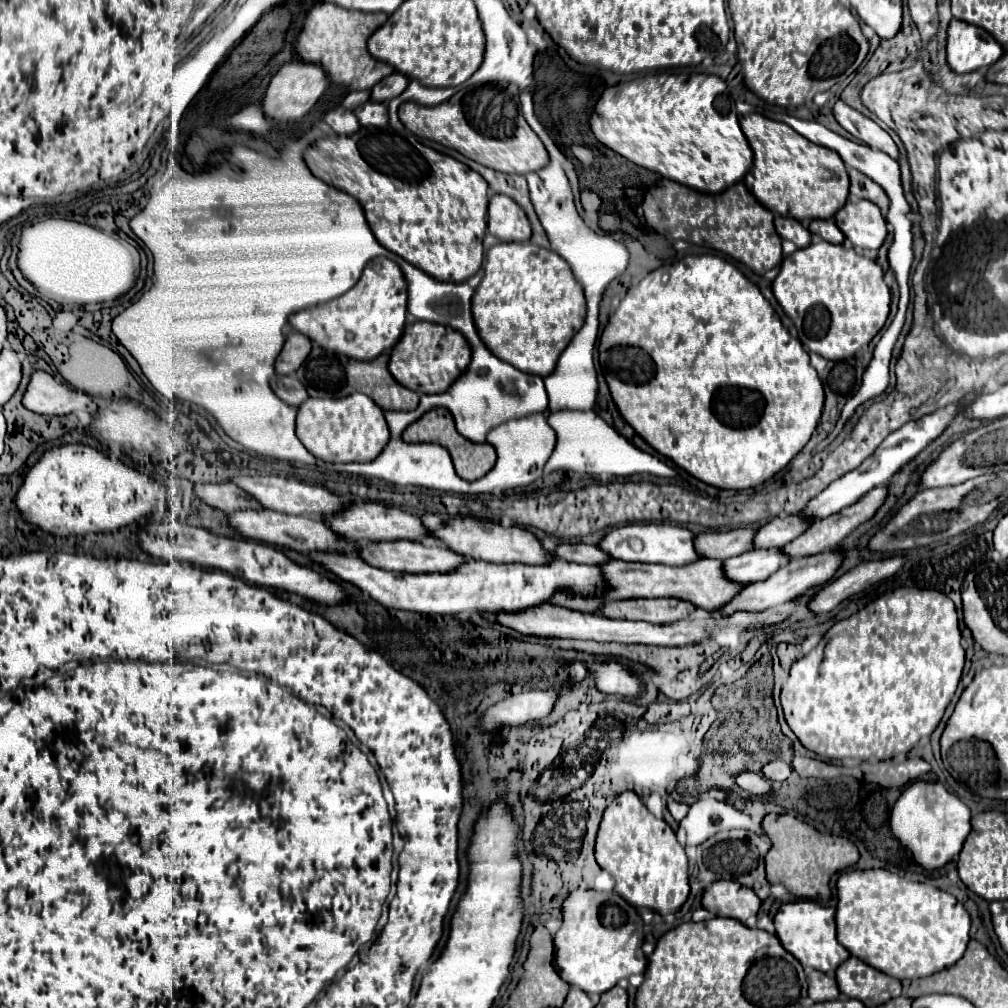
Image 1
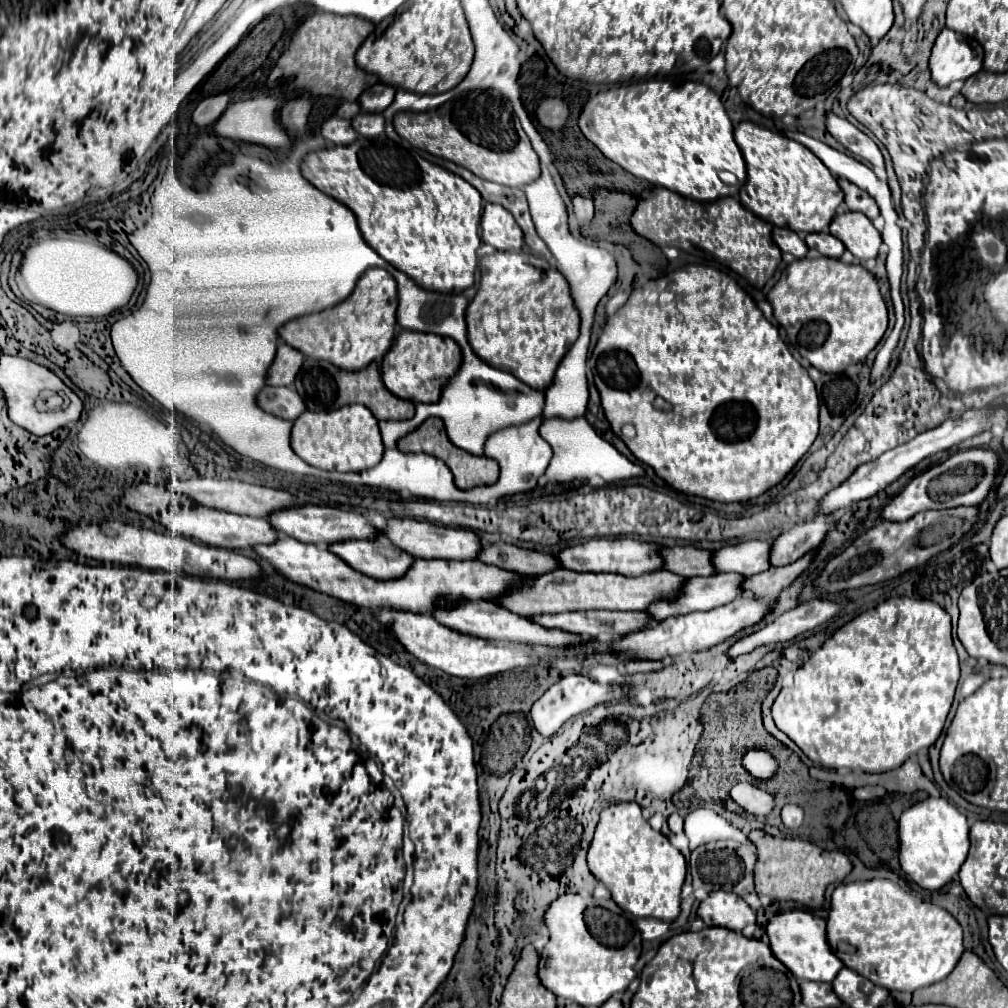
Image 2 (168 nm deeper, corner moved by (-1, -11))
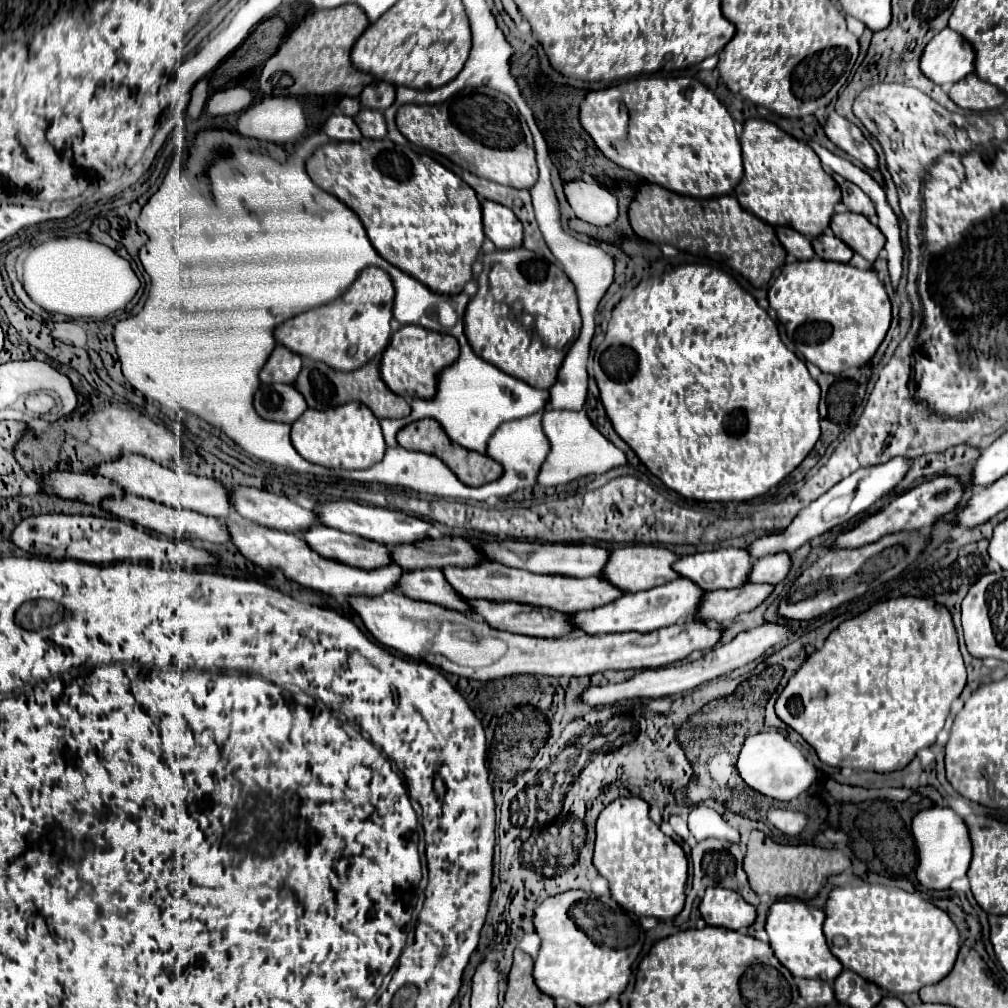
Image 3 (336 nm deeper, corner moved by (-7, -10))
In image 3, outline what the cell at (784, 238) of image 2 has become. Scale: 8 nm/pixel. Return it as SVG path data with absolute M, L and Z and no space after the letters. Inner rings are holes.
M775 227L777 237L781 241L781 245L785 247L785 251L789 255L793 255L795 259L813 259L813 247L809 243L807 237L803 237L801 233L797 233L791 227Z

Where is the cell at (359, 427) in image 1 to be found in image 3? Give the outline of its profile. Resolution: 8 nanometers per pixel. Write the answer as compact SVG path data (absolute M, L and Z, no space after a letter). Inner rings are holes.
M345 403L323 411L307 409L291 425L291 441L303 459L329 469L369 469L383 459L387 449L379 419L363 403Z

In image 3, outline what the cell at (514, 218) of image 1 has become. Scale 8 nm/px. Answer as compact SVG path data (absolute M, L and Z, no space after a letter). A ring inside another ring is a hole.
M483 201L483 227L485 237L495 243L497 249L515 249L523 243L523 227L515 213L495 201Z

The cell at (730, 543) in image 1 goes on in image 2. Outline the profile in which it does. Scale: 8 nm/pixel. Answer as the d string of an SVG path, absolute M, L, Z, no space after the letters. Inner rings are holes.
M675 546L663 550L665 570L675 572L685 578L693 576L713 576L713 552L695 546Z

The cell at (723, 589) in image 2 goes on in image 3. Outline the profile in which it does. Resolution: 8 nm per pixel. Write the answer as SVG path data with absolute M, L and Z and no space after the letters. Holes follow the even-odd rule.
M675 579L671 583L647 589L647 591L639 591L639 593L625 593L619 599L603 605L603 607L595 607L591 611L579 611L569 615L571 625L579 631L579 633L587 633L587 635L603 635L603 633L627 633L627 631L655 631L657 627L667 627L671 623L679 623L679 621L687 621L693 617L693 613L697 611L699 599L705 591L695 587L695 583L691 583L689 579Z

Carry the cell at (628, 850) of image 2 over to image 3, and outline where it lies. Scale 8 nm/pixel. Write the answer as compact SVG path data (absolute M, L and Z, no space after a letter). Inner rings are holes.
M619 797L609 803L601 815L597 817L597 839L595 839L595 855L593 863L597 871L609 881L611 897L627 911L635 913L637 917L649 915L661 921L673 919L681 913L685 903L685 881L687 881L687 857L683 849L651 821L649 807L641 797Z

